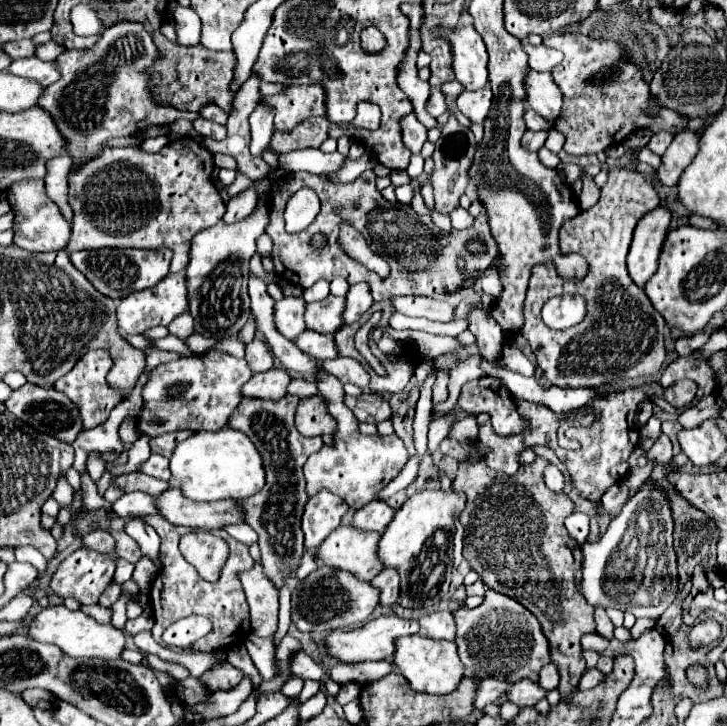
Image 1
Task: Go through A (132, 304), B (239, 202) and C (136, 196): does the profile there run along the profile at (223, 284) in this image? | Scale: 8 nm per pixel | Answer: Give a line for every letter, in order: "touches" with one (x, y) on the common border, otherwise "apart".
A: touches (187, 292)
B: touches (244, 217)
C: touches (191, 242)

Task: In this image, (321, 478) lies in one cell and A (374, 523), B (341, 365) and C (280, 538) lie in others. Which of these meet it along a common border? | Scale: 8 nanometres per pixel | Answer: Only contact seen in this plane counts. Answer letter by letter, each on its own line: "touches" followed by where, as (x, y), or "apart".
A: touches (364, 505)
B: touches (332, 374)
C: touches (303, 472)

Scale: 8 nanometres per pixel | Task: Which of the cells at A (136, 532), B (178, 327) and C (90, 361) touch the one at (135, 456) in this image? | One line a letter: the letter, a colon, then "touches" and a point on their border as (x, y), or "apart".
A: apart
B: apart
C: apart

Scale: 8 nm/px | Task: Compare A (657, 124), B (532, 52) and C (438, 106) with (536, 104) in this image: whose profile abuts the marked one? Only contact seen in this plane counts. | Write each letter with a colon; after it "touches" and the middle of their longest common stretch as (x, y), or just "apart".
A: touches (561, 93)
B: touches (539, 72)
C: apart

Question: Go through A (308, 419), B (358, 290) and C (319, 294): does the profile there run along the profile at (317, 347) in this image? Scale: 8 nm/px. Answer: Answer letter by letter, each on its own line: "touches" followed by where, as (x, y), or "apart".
A: apart
B: apart
C: apart

